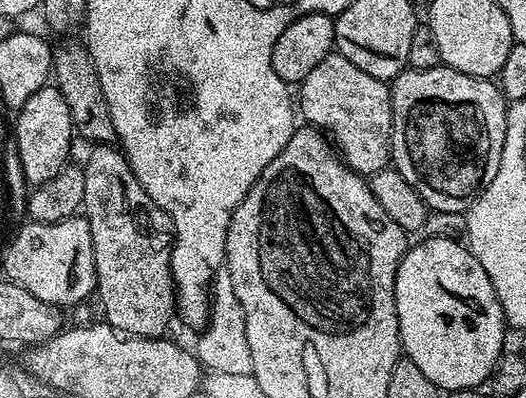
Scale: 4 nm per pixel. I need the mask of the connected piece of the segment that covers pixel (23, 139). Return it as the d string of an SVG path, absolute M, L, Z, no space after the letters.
M50 84L39 88L27 104L16 111L17 118L17 158L21 161L21 170L29 181L30 187L42 186L51 180L70 161L69 149L75 143L75 131L71 112L67 108L67 100Z

